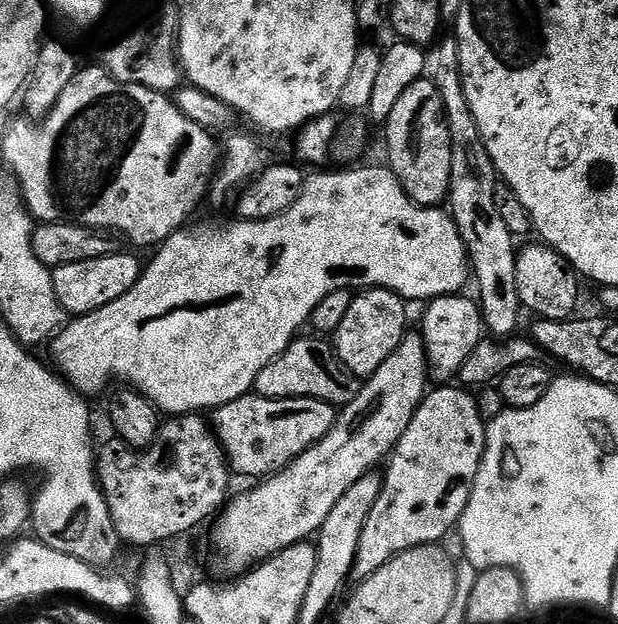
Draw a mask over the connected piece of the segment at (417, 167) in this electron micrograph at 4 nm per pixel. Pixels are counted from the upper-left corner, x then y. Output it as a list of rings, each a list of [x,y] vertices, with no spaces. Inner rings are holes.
[[[421,79],[413,83],[413,87],[409,87],[409,91],[405,91],[405,95],[401,95],[401,99],[393,106],[393,115],[389,115],[389,119],[385,122],[385,129],[387,129],[387,157],[391,160],[389,168],[401,183],[403,190],[417,205],[442,206],[448,200],[450,191],[451,145],[442,97],[438,93],[434,80]]]

